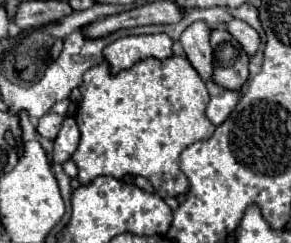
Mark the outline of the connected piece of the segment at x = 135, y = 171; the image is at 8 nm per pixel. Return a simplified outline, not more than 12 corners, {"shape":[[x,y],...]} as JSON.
{"shape":[[185,55],[83,75],[79,183],[143,175],[163,199],[209,139]]}

